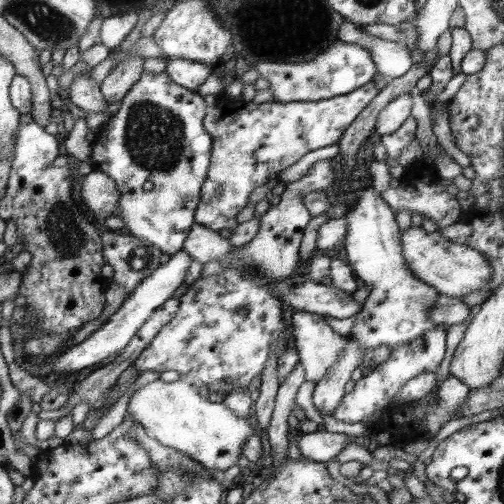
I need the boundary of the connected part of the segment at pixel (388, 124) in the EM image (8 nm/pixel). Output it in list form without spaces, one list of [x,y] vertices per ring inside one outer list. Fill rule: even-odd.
[[[410,92],[400,93],[380,111],[375,124],[376,134],[387,135],[398,130],[411,115],[413,104]]]

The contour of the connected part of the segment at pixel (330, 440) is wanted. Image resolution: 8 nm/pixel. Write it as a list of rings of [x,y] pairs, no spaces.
[[[327,430],[298,432],[296,440],[301,454],[313,461],[323,463],[334,460],[340,451],[351,443],[351,439],[346,434],[336,434]]]

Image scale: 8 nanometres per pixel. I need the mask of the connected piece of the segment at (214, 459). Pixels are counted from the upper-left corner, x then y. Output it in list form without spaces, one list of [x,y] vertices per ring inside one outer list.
[[[158,379],[138,387],[130,395],[127,415],[135,418],[160,444],[189,456],[210,471],[225,471],[238,465],[243,446],[254,434],[249,418],[238,416],[224,403],[208,401],[196,388],[180,380],[168,383]]]

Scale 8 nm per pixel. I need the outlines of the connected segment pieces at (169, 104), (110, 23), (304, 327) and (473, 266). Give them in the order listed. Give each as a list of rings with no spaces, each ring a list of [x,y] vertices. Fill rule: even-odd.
[[[146,70],[121,102],[118,112],[110,116],[96,132],[90,164],[93,170],[105,172],[117,184],[121,192],[117,216],[124,221],[129,235],[146,240],[164,254],[173,256],[183,251],[184,242],[191,236],[195,209],[202,200],[203,182],[211,166],[214,139],[203,125],[207,116],[206,102],[199,92],[194,94],[194,91],[180,86],[166,71],[154,74]],[[146,182],[152,182],[152,190],[144,190],[142,186]]]
[[[136,11],[114,14],[104,19],[101,25],[98,43],[106,46],[110,51],[118,48],[126,38],[127,34],[135,28],[139,21]]]
[[[293,312],[292,336],[296,341],[294,348],[298,351],[299,362],[305,366],[304,380],[315,384],[320,382],[322,378],[326,378],[326,374],[332,370],[331,366],[337,363],[337,358],[347,343],[347,337],[335,332],[328,325],[326,318],[312,314],[312,312]]]
[[[410,227],[400,232],[400,244],[404,262],[408,264],[408,270],[412,270],[412,276],[436,288],[440,295],[462,299],[464,295],[488,287],[492,281],[490,262],[486,262],[486,258],[478,250],[469,248],[464,243],[451,242],[438,230],[428,234],[421,227]]]

